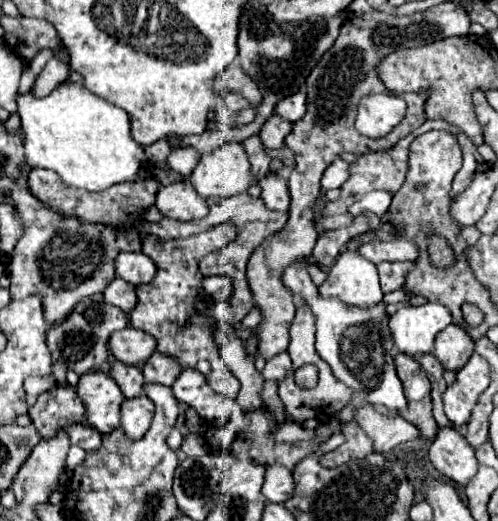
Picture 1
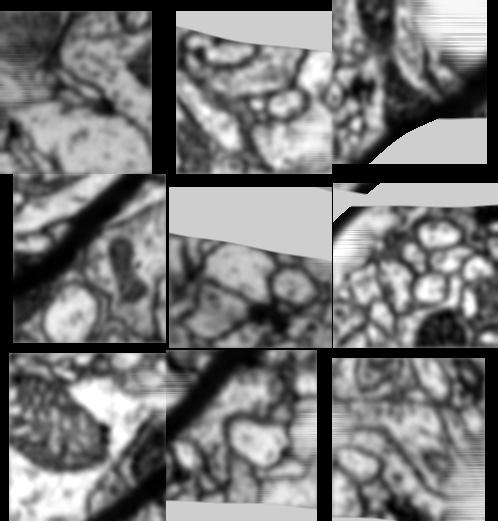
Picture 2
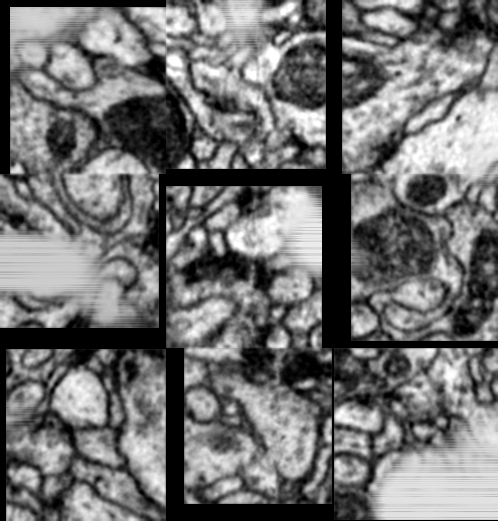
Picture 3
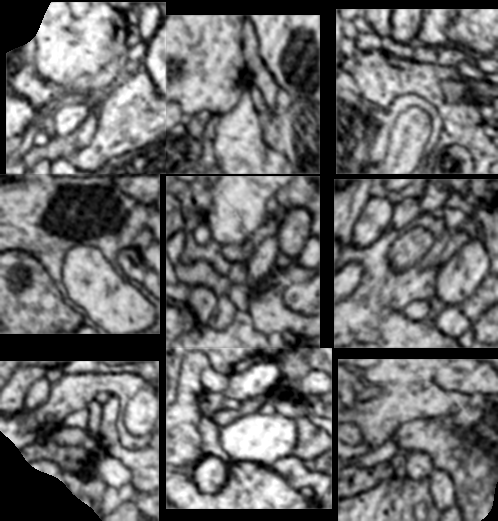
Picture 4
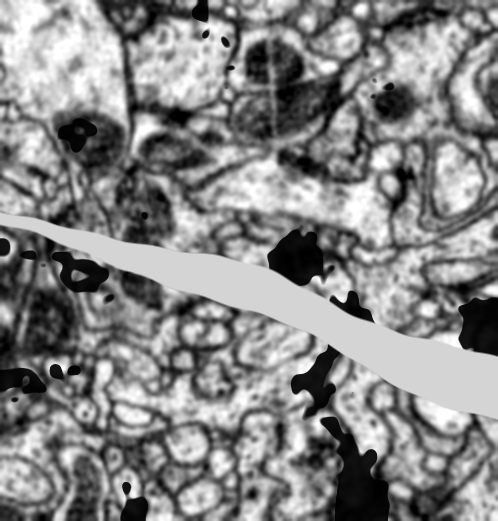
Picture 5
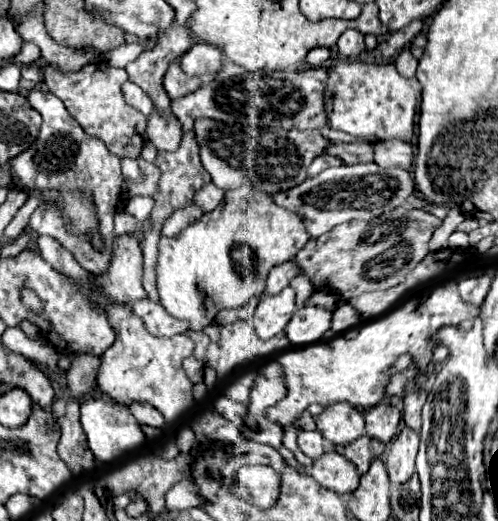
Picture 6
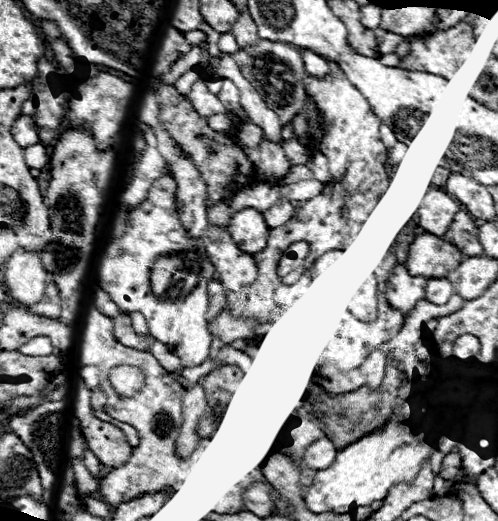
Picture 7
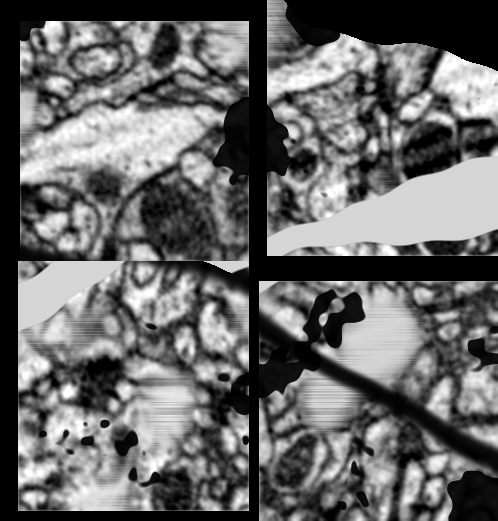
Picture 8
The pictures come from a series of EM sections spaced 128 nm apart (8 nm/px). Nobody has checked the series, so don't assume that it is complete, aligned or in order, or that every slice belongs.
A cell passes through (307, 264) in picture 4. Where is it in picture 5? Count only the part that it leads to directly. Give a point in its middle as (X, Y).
(210, 310)

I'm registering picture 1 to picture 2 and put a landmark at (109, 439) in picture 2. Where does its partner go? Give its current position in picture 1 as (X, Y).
(220, 36)

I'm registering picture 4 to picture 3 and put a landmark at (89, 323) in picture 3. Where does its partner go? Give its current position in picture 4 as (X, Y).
(212, 398)

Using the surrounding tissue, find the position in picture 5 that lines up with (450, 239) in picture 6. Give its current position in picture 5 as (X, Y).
(88, 206)

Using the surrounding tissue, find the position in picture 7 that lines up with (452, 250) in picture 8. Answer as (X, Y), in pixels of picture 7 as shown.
(46, 420)

